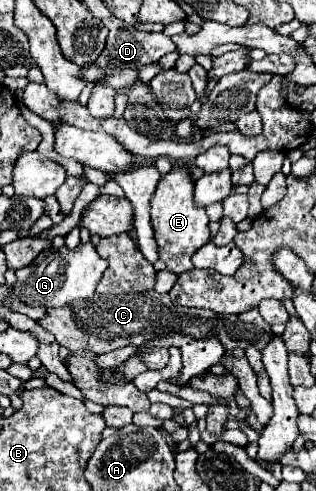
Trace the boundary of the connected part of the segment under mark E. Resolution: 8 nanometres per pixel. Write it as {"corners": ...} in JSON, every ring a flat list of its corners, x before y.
{"corners":[[177,166,159,180,157,190,151,198,151,224,155,240,159,244,159,260,167,264,167,270,177,276,193,270,191,256,211,240,211,232,205,210,193,206,193,180,189,178,187,168]]}

